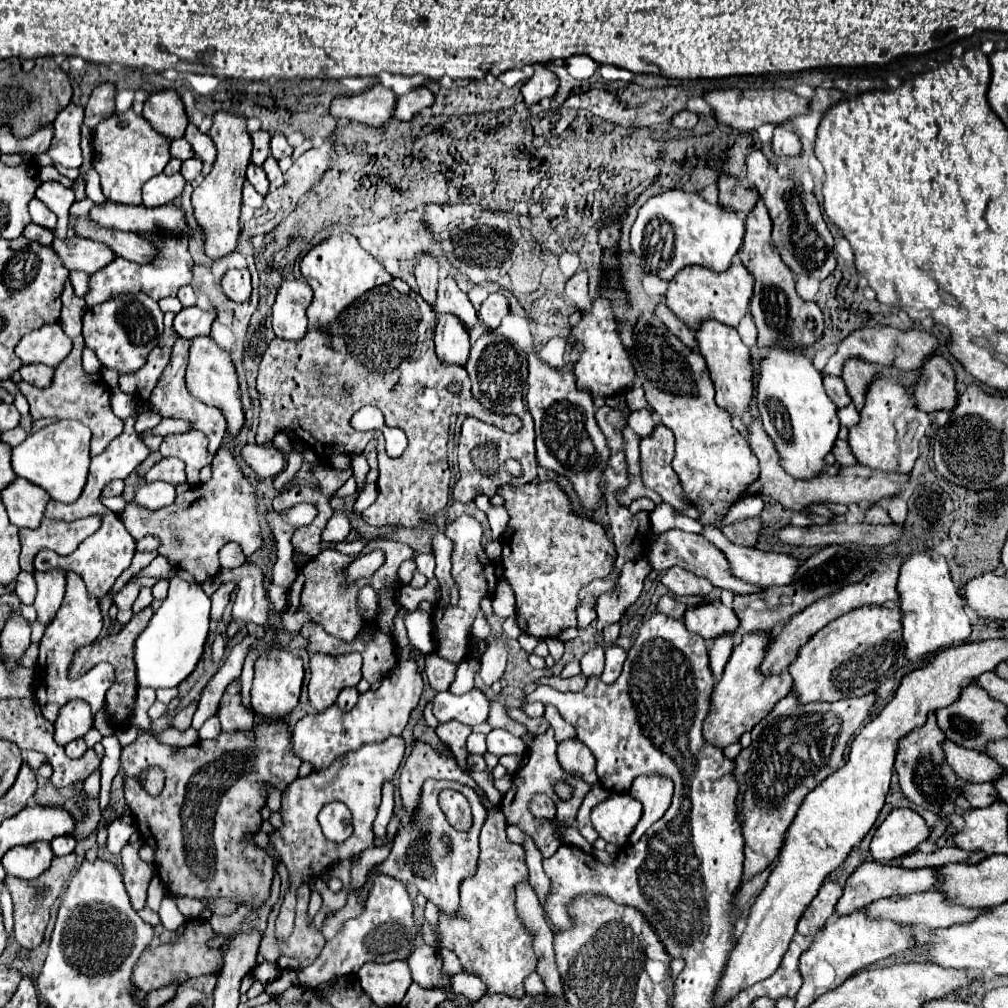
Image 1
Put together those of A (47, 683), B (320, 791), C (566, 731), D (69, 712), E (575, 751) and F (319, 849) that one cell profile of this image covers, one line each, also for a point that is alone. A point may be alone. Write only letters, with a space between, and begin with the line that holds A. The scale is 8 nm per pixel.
A
B F
C
D
E

